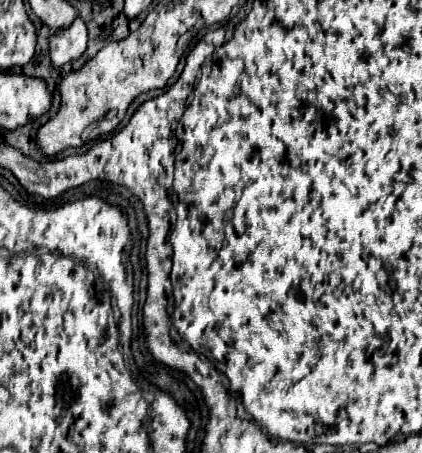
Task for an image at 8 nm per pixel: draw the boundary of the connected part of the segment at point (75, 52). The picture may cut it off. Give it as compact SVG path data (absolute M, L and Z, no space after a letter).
M76 18L68 28L58 30L48 40L50 66L60 70L64 64L78 60L86 50L86 40L88 40L88 32L80 18Z

